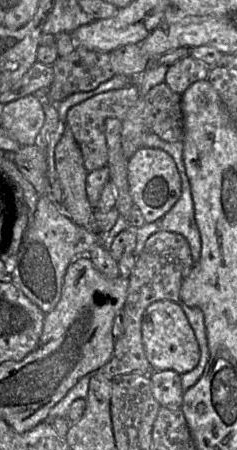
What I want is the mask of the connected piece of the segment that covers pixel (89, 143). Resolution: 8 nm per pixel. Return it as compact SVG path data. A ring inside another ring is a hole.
M129 85L121 89L113 89L97 94L81 103L72 106L66 114L66 124L78 143L83 156L84 167L88 172L100 169L108 163L108 149L105 137L104 122L107 118L117 118L122 121L128 110L139 98L136 85Z

